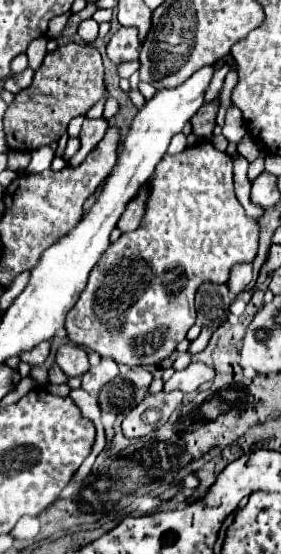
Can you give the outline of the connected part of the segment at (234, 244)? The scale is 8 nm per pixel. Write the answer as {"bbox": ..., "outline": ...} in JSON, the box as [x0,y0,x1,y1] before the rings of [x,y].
{"bbox":[66,141,258,367],"outline":[[[202,141],[198,145],[192,145],[188,149],[184,149],[182,153],[176,155],[164,155],[162,161],[158,163],[154,177],[150,181],[150,193],[148,193],[148,201],[146,201],[146,215],[142,217],[142,223],[138,229],[122,233],[118,241],[110,243],[110,247],[102,253],[100,261],[96,263],[96,267],[90,271],[88,283],[84,287],[84,291],[80,293],[78,303],[70,309],[68,317],[66,317],[66,331],[68,331],[68,339],[76,345],[82,345],[86,349],[92,349],[104,357],[114,359],[116,363],[124,363],[130,367],[138,367],[138,365],[148,365],[148,363],[160,363],[166,357],[170,357],[178,343],[186,339],[186,333],[190,331],[190,327],[196,323],[196,307],[194,307],[194,295],[200,289],[200,285],[204,283],[228,283],[230,277],[230,269],[234,265],[240,263],[252,263],[258,251],[258,223],[248,219],[244,213],[244,207],[240,205],[240,201],[236,199],[234,193],[234,169],[232,169],[232,157],[226,151],[218,151],[210,141]]]}

